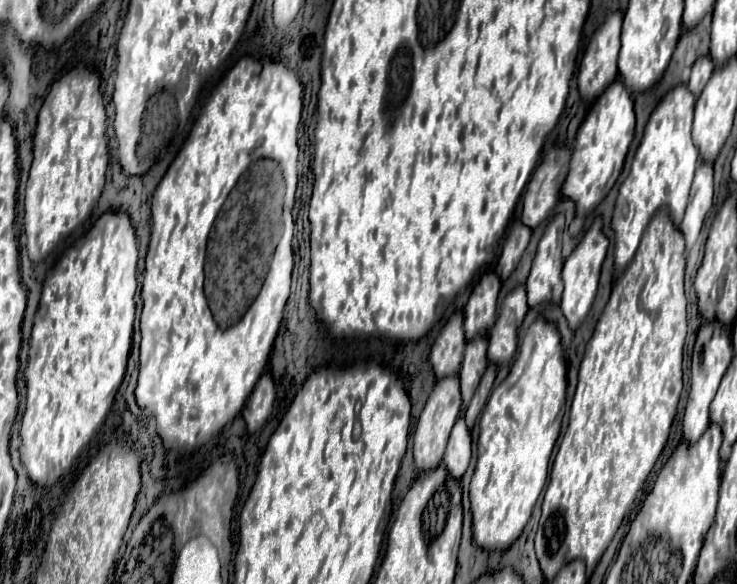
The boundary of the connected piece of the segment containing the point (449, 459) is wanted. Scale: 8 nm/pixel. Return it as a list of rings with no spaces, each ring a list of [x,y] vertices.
[[[459,417],[451,429],[449,443],[447,443],[447,449],[443,455],[443,463],[445,463],[447,471],[451,473],[451,477],[461,479],[461,475],[465,473],[465,469],[469,465],[469,459],[471,459],[471,435],[465,425],[465,419]]]

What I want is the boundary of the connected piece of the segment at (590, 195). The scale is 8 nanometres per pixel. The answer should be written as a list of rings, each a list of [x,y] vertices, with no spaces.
[[[617,79],[595,99],[593,107],[589,109],[589,113],[587,113],[585,121],[581,123],[577,137],[575,137],[575,147],[573,147],[573,157],[569,163],[567,181],[563,183],[563,189],[561,189],[561,195],[573,199],[577,205],[577,217],[569,227],[571,235],[577,235],[581,231],[585,215],[591,213],[615,185],[615,181],[621,173],[627,149],[633,139],[633,131],[635,131],[633,97],[625,89],[623,81]]]

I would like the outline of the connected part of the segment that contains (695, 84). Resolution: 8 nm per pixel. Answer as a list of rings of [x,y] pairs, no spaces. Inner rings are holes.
[[[701,55],[693,69],[691,69],[691,77],[689,77],[689,89],[693,95],[699,95],[703,91],[703,85],[707,83],[707,77],[711,77],[711,71],[713,71],[713,59],[709,55]]]

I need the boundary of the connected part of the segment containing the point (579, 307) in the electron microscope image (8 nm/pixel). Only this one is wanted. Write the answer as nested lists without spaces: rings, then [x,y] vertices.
[[[597,217],[593,221],[593,225],[585,231],[583,239],[579,241],[579,245],[573,249],[573,253],[567,257],[565,265],[563,265],[563,283],[565,283],[565,291],[563,291],[563,299],[561,299],[561,311],[569,321],[571,329],[577,329],[583,321],[583,317],[589,313],[595,293],[597,293],[597,281],[599,281],[599,273],[601,273],[601,265],[605,261],[605,253],[607,253],[607,237],[601,233],[601,219]]]

